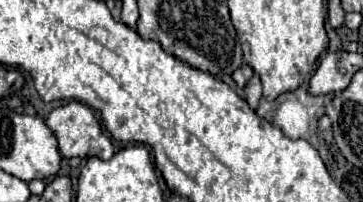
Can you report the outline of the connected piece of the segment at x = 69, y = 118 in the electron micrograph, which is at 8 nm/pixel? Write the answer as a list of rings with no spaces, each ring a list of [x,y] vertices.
[[[69,102],[55,108],[45,118],[45,124],[53,130],[63,158],[87,158],[89,144],[91,156],[101,160],[109,160],[113,156],[111,140],[103,134],[99,122],[93,116],[93,110],[81,102]]]

